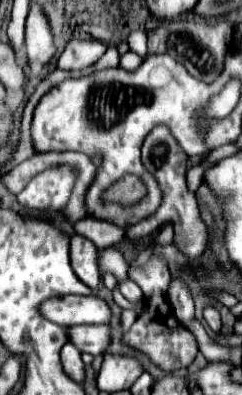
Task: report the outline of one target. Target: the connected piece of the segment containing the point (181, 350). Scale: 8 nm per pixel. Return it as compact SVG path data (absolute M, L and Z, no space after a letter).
M149 259L147 265L143 265L143 267L131 265L129 277L141 287L147 311L141 317L137 317L133 327L123 335L125 345L131 347L131 349L141 351L143 355L147 355L163 371L187 369L193 363L199 349L197 349L195 337L183 325L179 325L179 321L175 319L173 309L171 309L171 305L169 305L169 301L165 297L167 289L169 289L169 283L171 283L167 263L163 259Z

